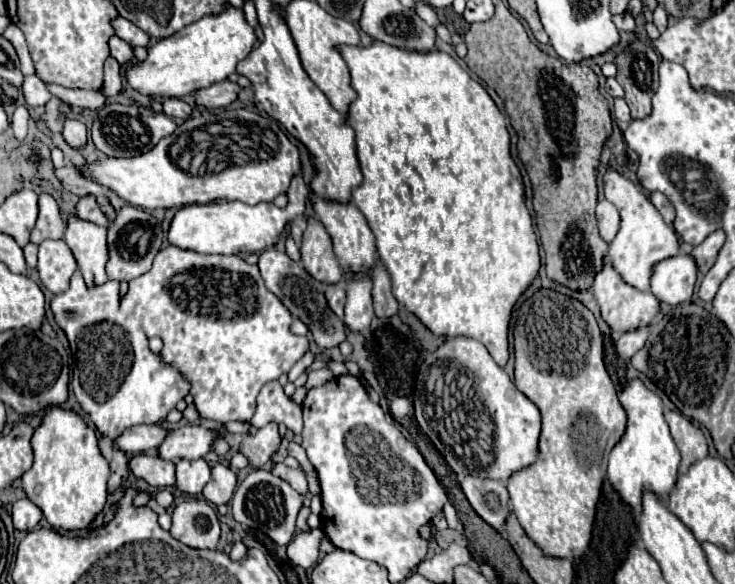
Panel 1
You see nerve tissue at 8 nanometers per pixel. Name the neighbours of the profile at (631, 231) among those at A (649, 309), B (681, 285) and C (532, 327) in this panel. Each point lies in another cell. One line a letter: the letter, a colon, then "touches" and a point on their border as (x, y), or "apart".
A: touches (623, 278)
B: touches (654, 264)
C: apart

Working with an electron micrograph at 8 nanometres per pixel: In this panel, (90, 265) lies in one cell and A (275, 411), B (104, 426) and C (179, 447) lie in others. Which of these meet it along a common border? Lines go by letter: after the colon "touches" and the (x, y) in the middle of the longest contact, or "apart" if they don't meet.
A: apart
B: touches (86, 284)
C: apart

